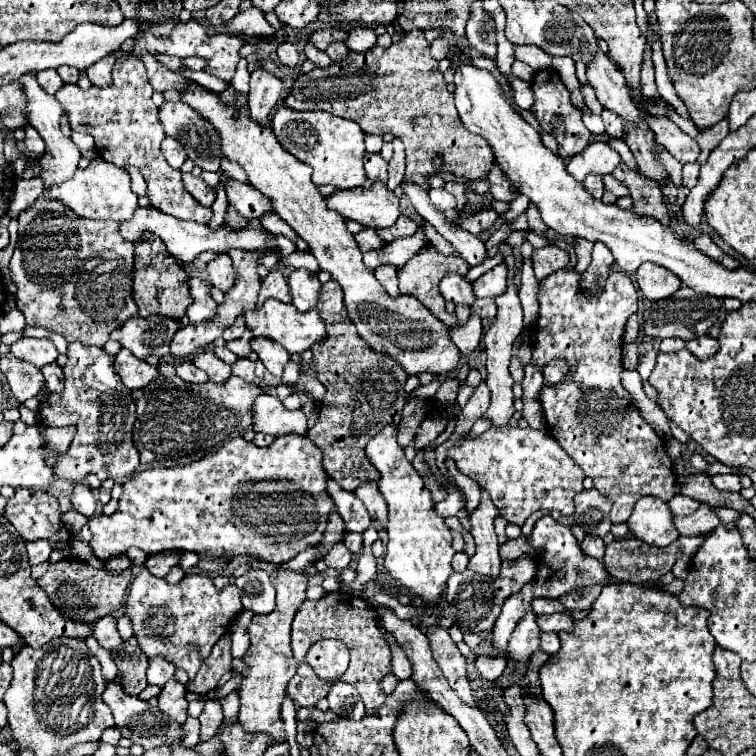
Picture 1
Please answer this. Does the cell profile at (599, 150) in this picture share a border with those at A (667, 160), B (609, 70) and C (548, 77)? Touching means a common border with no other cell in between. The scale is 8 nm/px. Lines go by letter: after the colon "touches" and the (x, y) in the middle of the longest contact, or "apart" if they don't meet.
A: apart
B: apart
C: touches (583, 149)

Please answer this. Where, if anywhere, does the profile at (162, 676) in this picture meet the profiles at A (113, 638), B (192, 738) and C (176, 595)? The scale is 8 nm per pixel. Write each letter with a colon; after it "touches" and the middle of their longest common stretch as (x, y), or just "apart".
A: apart
B: apart
C: touches (165, 659)

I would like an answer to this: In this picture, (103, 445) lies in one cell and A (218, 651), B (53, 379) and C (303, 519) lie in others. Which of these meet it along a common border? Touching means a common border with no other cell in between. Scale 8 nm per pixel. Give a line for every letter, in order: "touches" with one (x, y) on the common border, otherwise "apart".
A: apart
B: touches (63, 383)
C: touches (131, 477)

